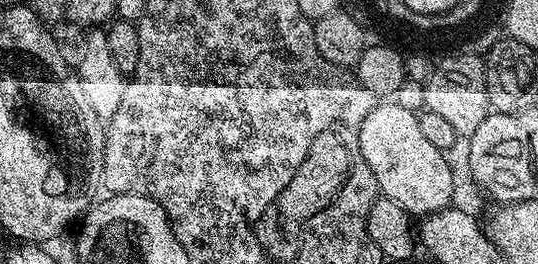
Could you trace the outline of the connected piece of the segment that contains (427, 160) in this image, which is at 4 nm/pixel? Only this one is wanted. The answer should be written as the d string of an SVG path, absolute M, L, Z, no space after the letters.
M379 103L365 115L365 123L361 123L361 155L365 155L365 163L369 171L373 171L378 192L382 196L393 199L393 203L401 203L405 211L422 219L428 213L436 213L452 204L451 196L455 193L455 173L446 161L444 150L433 147L433 143L425 140L421 132L421 123L414 112L405 110L396 103Z

